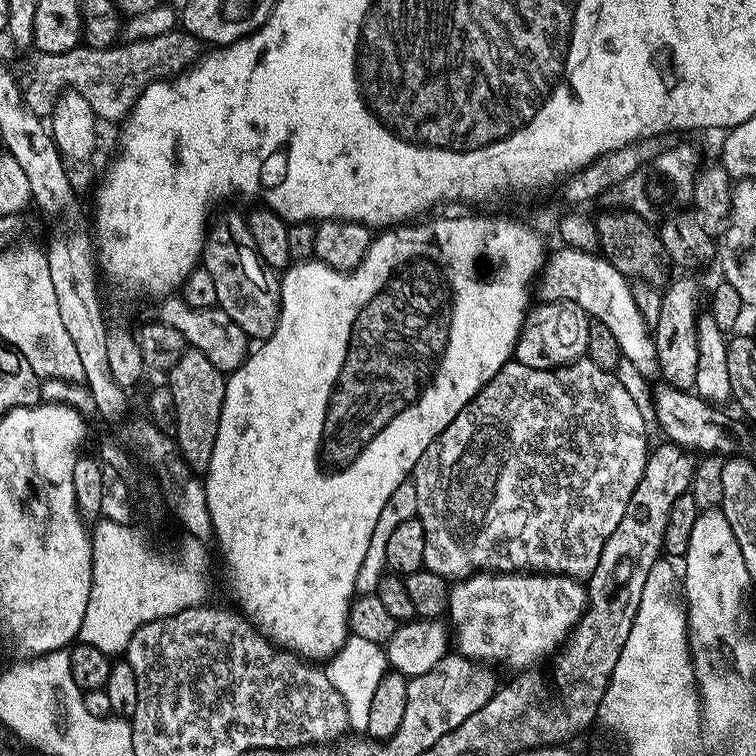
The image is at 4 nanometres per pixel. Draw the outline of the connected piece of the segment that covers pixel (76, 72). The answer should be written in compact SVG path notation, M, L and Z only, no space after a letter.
M173 30L166 34L158 34L158 38L149 40L130 40L117 43L110 48L89 48L87 46L77 46L63 52L62 54L46 54L41 52L33 55L33 60L29 62L28 69L24 72L24 80L19 81L22 103L25 108L29 108L32 113L41 118L51 117L52 108L56 105L56 100L65 89L82 94L86 102L90 102L92 113L101 121L117 120L123 121L131 112L136 100L146 90L146 86L155 80L167 80L180 75L185 68L192 67L202 55L201 41L191 36L189 32L183 30Z

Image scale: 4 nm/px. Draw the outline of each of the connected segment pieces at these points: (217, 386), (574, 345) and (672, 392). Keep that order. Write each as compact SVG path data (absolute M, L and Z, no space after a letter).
M196 348L185 350L172 369L166 373L166 387L174 394L174 414L176 427L174 439L180 447L180 455L188 467L197 474L208 471L208 463L214 454L214 438L218 434L218 422L224 401L225 373L220 372Z
M547 301L533 307L525 317L514 358L530 369L554 369L581 359L588 351L591 319L576 303Z
M666 383L653 387L655 423L659 424L663 436L690 452L698 450L703 455L719 455L724 450L734 450L750 438L747 428L736 420L730 420L715 405L701 399L694 392L672 388Z

